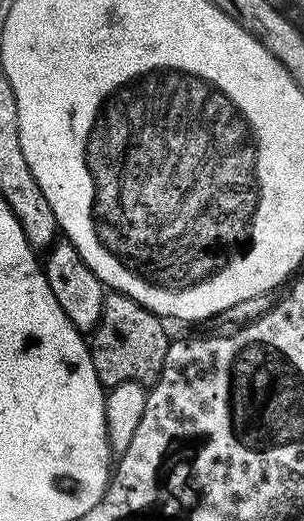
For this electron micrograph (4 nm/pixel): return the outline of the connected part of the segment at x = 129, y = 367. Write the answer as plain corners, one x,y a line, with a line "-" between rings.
107,294
98,327
89,340
92,365
103,388
124,385
124,381
153,385
158,380
172,342
171,336
166,336
165,325
159,316
127,295

